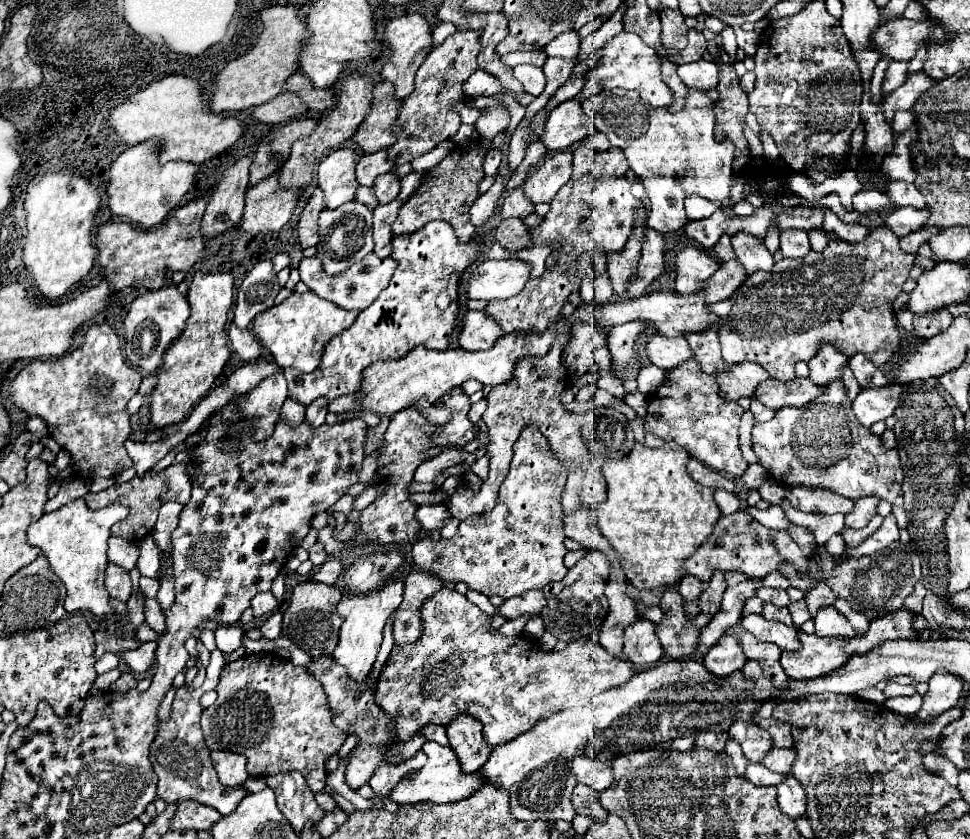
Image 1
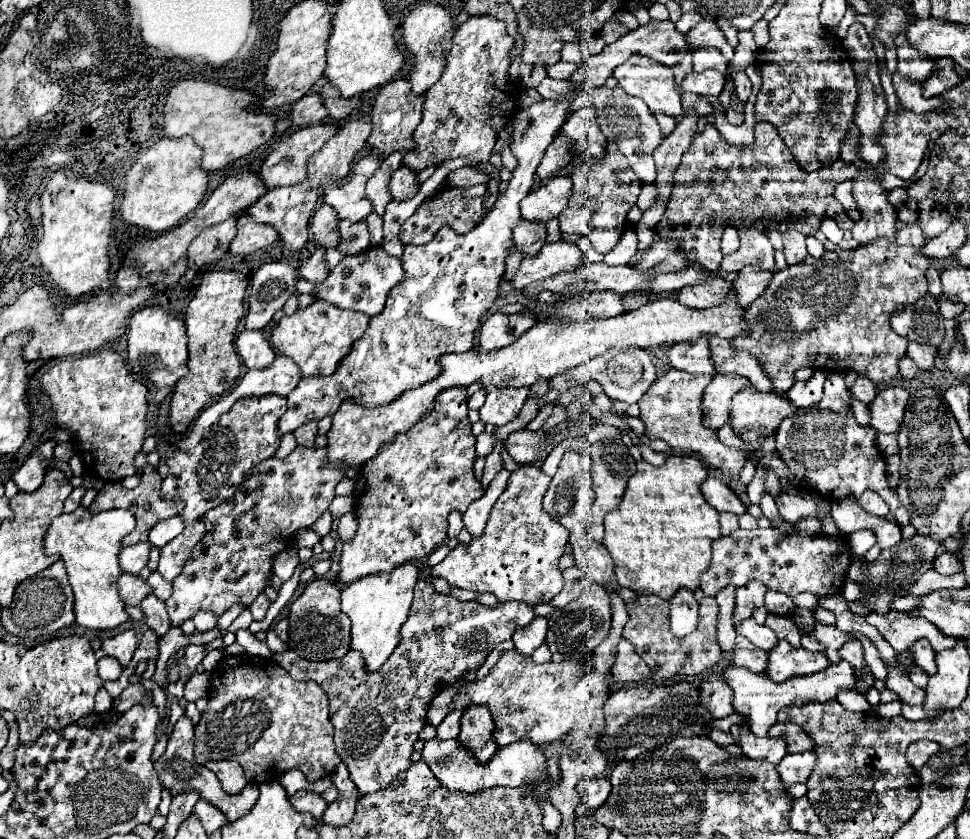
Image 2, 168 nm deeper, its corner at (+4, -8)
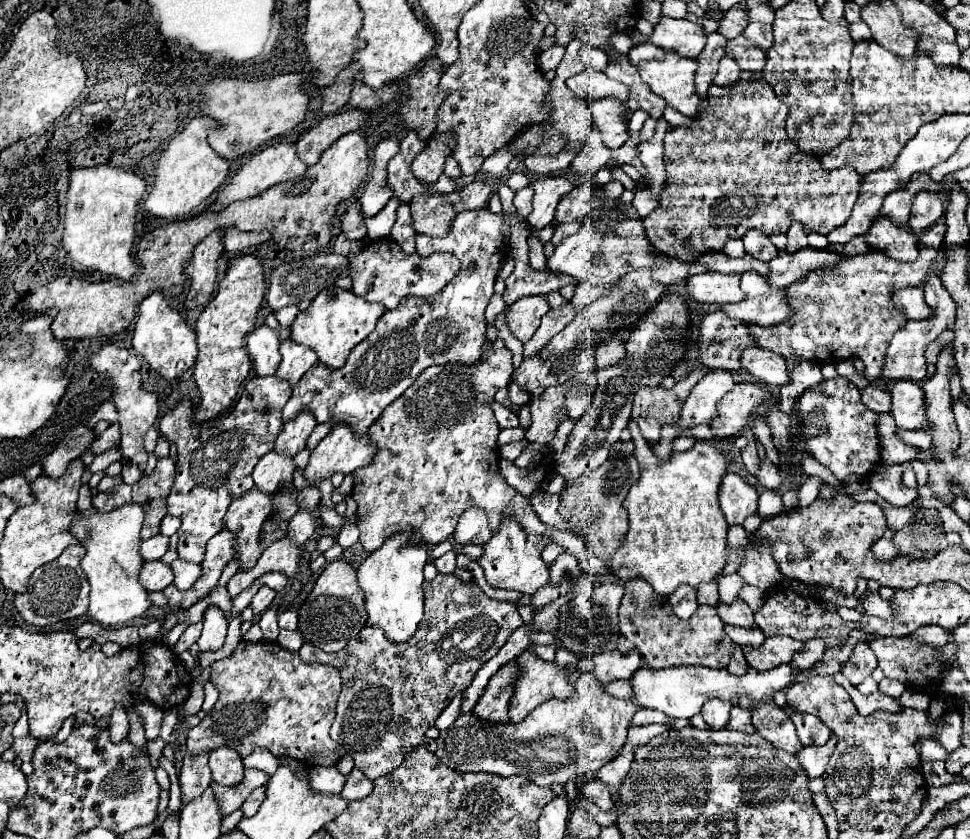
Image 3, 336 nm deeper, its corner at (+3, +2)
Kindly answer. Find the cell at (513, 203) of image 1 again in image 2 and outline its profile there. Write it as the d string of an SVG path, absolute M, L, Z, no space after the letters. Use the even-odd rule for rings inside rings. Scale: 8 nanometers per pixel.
M520 218L518 226L512 230L512 236L518 250L522 250L526 256L534 254L546 242L546 224L538 220Z

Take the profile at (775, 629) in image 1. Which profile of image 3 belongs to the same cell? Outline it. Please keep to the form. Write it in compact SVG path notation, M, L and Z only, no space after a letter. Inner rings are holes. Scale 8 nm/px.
M737 598L731 604L717 604L717 616L723 620L723 624L735 624L735 626L755 626L753 620L753 610L749 608L747 602Z

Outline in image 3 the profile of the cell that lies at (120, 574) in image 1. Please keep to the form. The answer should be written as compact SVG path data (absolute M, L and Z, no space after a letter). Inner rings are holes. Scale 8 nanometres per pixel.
M145 562L143 574L141 574L139 580L143 582L143 586L149 592L155 592L155 590L165 590L169 584L173 584L175 576L173 576L173 570L171 570L169 564L163 564L163 562Z

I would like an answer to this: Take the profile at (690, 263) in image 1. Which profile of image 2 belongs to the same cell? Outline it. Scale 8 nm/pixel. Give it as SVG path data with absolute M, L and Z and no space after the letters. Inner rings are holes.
M708 276L702 284L684 286L678 292L678 302L688 308L710 308L724 300L724 296L732 290L732 284L720 276Z

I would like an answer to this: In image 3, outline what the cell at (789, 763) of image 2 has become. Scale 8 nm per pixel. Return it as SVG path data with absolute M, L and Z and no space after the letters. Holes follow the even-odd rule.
M831 736L831 740L825 746L805 746L799 752L799 762L803 764L803 768L811 778L821 778L825 774L825 768L835 750L835 744L837 744L837 736Z

